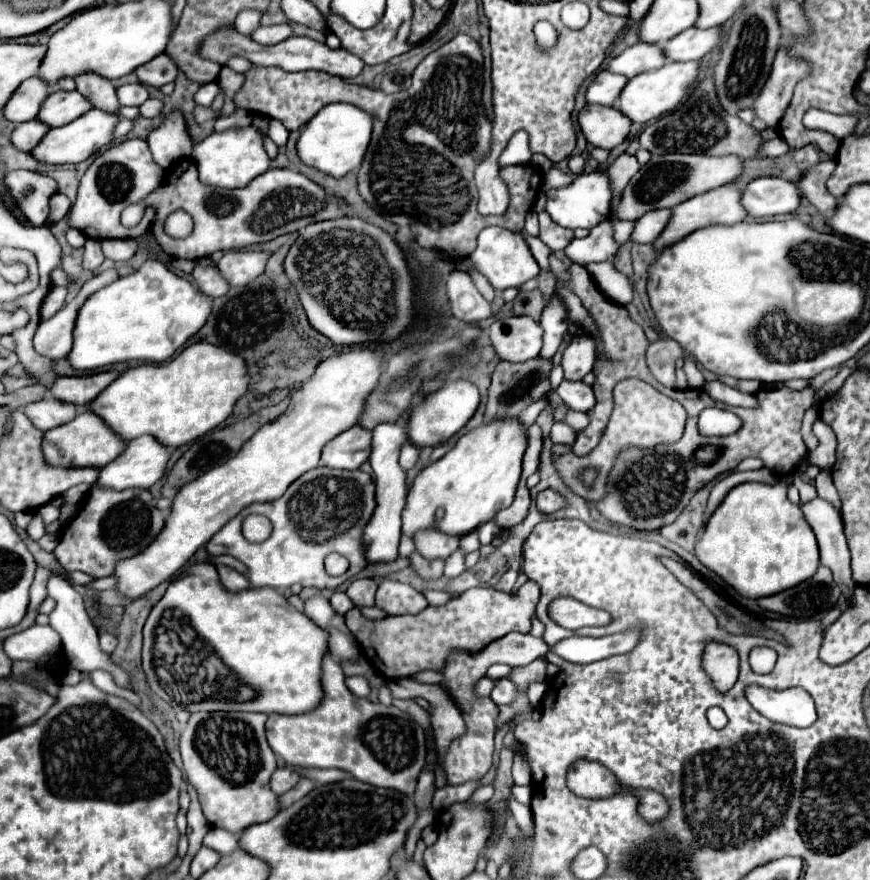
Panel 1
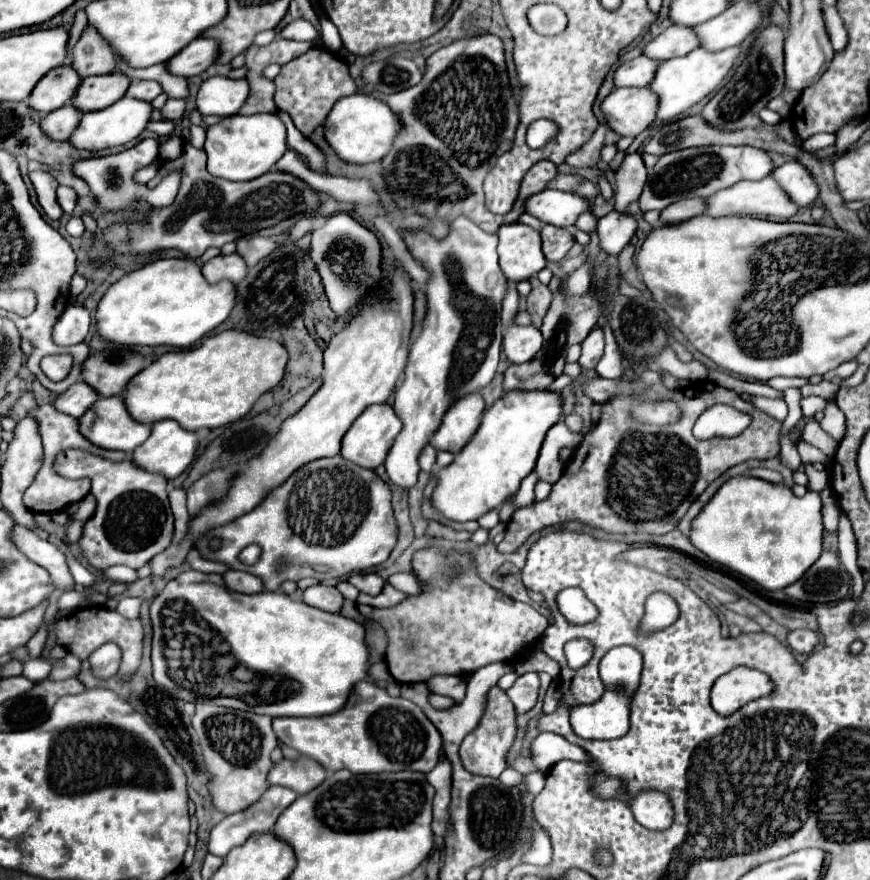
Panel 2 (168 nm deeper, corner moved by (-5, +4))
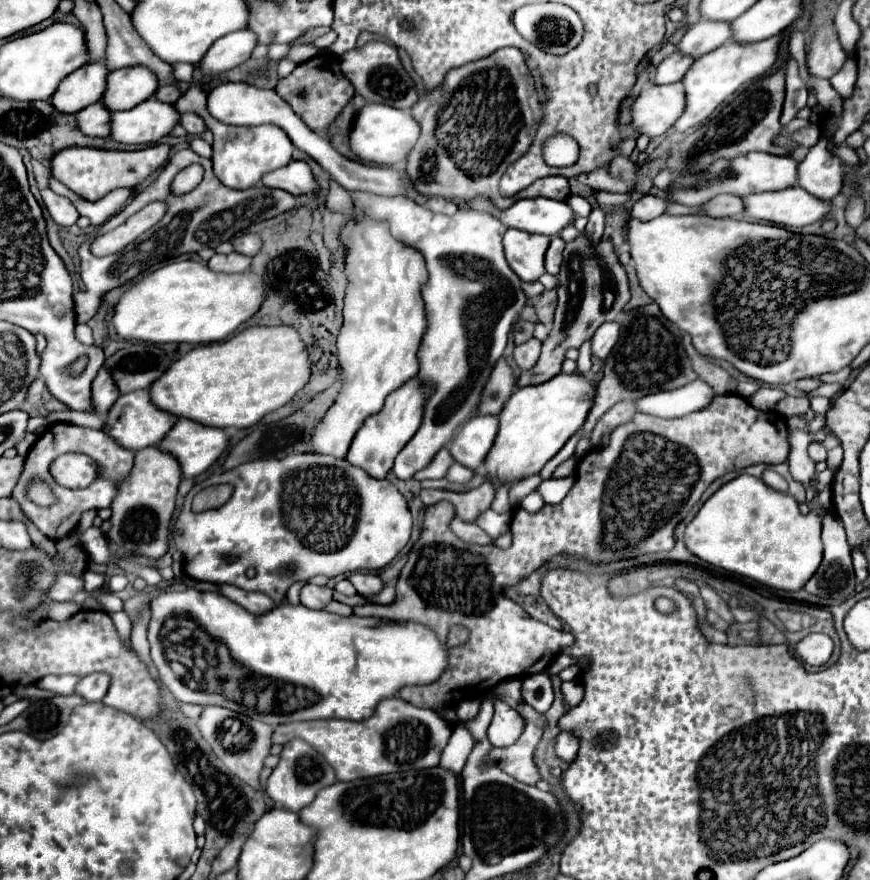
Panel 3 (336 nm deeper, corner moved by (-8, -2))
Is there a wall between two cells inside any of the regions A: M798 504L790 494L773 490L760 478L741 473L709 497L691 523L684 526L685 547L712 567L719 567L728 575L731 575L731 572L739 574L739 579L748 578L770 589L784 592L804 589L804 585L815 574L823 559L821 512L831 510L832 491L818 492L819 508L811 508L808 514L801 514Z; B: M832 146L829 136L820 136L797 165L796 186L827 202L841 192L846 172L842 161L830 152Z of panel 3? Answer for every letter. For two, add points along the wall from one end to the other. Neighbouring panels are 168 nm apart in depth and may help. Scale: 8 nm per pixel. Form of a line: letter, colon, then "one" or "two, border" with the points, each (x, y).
A: one
B: one

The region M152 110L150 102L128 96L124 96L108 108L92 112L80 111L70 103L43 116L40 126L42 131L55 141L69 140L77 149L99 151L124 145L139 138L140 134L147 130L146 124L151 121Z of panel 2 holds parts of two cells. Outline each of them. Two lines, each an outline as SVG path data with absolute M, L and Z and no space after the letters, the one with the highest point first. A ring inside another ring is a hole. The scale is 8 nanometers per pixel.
M124 96L108 108L92 112L83 112L81 122L73 131L70 143L77 149L90 151L104 150L106 148L117 147L139 138L140 134L147 130L146 127L152 116L153 106L150 102L137 100Z
M70 103L43 116L40 126L42 131L55 141L69 140L80 124L82 116L83 111Z

